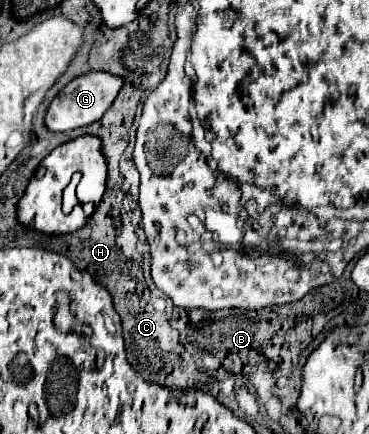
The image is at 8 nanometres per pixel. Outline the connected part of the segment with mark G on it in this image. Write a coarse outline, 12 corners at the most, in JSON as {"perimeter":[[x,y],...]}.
{"perimeter":[[89,71],[49,105],[45,125],[65,133],[99,121],[125,81]]}

